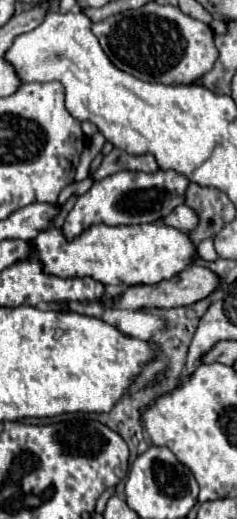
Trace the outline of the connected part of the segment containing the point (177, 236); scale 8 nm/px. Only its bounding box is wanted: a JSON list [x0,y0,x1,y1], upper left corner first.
[30,213,198,287]

